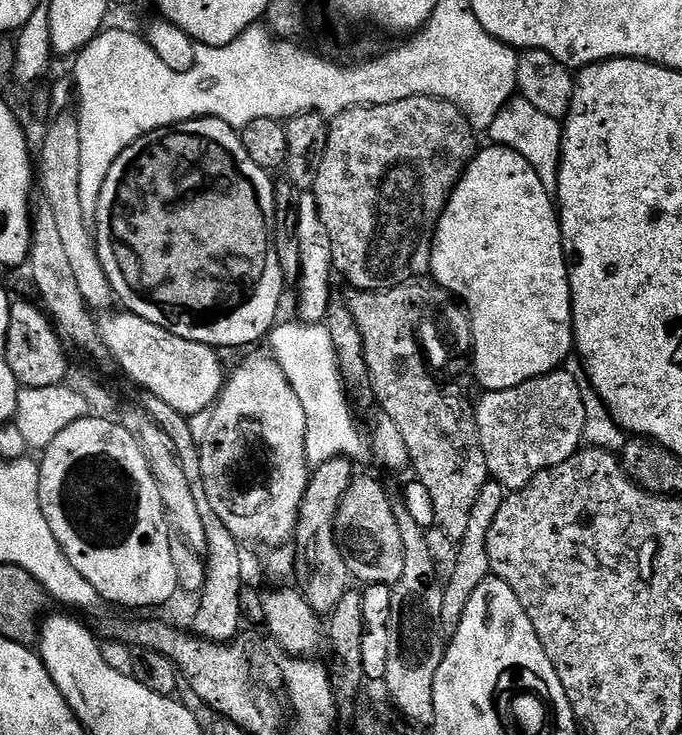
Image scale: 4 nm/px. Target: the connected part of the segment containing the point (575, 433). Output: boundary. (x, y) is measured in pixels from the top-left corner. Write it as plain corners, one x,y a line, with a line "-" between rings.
557,370
539,376
510,390
484,392
481,397
480,405
475,405
474,408
480,445
486,458
489,477
506,490
524,488
540,472
566,462
574,453
581,451
586,406
582,406
582,394
567,370

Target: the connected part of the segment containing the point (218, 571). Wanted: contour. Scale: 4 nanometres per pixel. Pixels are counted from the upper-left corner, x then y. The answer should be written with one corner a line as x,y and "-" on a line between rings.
207,495
194,498
197,503
198,514
201,515
202,526
206,531
207,546
204,549
206,565
205,586
200,593
198,613
195,614
191,631
204,640
214,641
216,644
231,643
237,639
241,631
242,622
242,576
244,574
244,560
242,558
241,543
234,538
227,529
222,518
215,513

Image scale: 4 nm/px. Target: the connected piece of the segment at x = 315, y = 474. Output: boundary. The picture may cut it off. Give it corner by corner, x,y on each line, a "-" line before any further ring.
335,456
333,460
315,465
311,469
306,494
302,498
300,517
296,519
294,551
298,584
300,580
299,587
305,598
321,614
331,613
346,590
346,569
340,544
336,540
336,519
342,498
354,479
352,468
353,461
343,456

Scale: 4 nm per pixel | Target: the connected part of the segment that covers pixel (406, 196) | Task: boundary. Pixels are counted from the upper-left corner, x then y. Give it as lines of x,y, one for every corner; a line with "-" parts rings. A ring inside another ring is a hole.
419,96
418,98
406,98
402,102
390,102
386,106
370,106
369,108
351,108
343,112
341,116
335,117
331,121
328,129
328,149
322,158
322,166
318,170
314,195
316,204
320,207
320,217
326,226
326,230
332,237
332,262
337,273
340,272
353,285
358,292
381,292
387,288
393,288
399,284
419,281
429,275
432,266
432,242
436,239
436,228
440,225
440,219
444,213
444,208
448,204
452,191
455,190
460,178
464,174
464,169
472,163
472,157
478,151
477,133
472,131
468,124
468,119
462,115
450,102
439,100
433,96
-
360,216
368,216
372,223
372,232
377,236
373,244
367,244
364,240
356,240
356,223

